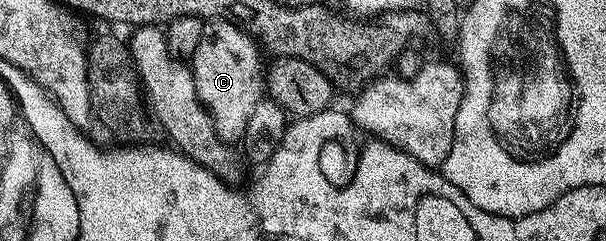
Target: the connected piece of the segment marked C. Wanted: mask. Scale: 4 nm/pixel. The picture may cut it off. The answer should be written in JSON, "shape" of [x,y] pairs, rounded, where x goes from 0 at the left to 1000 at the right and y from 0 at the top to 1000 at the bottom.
{"shape":[[[355,79],[337,100],[327,199],[315,241],[322,386],[328,386],[328,419],[351,506],[355,552],[380,602],[403,581],[408,498],[434,407],[437,311],[431,241],[426,183],[386,95]]]}

